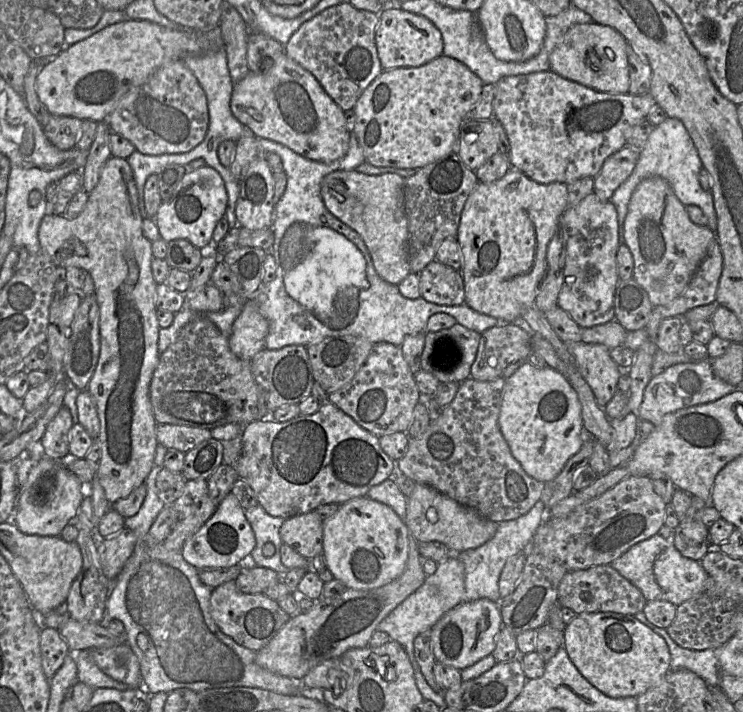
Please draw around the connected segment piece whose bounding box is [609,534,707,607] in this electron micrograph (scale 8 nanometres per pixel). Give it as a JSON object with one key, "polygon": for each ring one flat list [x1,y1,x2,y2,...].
{"polygon":[[658,534,633,545,609,565,638,588,647,602,667,601,678,607,707,587,707,574,700,562,683,557,672,541]]}

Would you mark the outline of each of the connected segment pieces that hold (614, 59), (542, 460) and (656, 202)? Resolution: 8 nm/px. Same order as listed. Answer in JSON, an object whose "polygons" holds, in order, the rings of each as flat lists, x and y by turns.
{"polygons":[[[598,23,575,24,549,56,550,70,563,78,611,94,629,92,627,40,614,28]],[[526,361,505,381,499,415,499,427,513,457,533,479,546,483,553,480,566,462,577,453,584,442,581,406,567,378,550,367,538,368]],[[657,176,642,180,635,188,623,235,634,261,632,278,646,291,652,306,666,305,683,293,716,238,707,226,691,222,671,185]]]}

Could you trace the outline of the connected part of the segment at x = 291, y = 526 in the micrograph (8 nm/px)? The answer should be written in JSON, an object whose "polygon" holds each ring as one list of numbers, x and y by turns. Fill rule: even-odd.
{"polygon":[[315,511,285,519,280,538,298,554,311,560,323,553,323,520]]}

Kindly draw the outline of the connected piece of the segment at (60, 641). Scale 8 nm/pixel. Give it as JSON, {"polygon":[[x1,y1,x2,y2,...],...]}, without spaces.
{"polygon":[[42,627,40,633,40,652,45,676,51,679,62,666,69,648,58,629]]}

